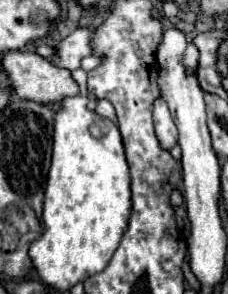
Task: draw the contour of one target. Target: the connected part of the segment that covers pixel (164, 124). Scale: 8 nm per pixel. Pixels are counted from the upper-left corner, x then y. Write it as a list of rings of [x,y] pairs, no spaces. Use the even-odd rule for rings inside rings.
[[[158,97],[154,101],[154,129],[156,129],[156,137],[158,137],[160,145],[170,151],[178,141],[176,139],[176,125],[174,125],[168,105],[164,103],[162,97]]]

